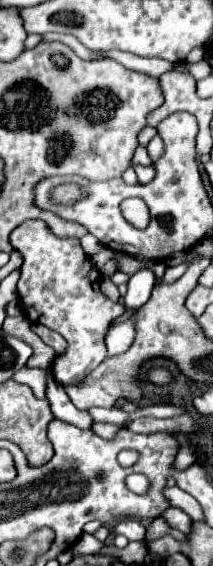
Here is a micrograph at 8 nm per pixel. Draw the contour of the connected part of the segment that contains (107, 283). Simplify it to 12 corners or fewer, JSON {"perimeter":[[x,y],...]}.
{"perimeter":[[109,278],[101,280],[100,290],[117,302],[121,296],[118,287]]}

